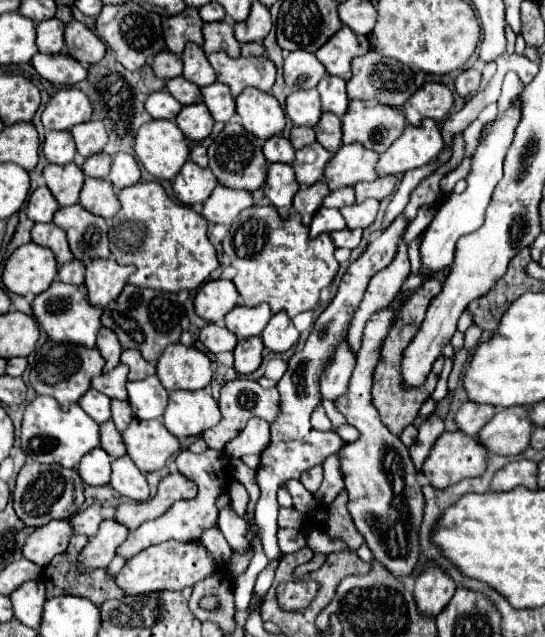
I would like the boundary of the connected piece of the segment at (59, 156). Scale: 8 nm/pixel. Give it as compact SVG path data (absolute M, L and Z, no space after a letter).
M49 131L45 135L43 153L49 163L55 163L55 165L71 163L75 155L75 141L71 133L69 131Z

